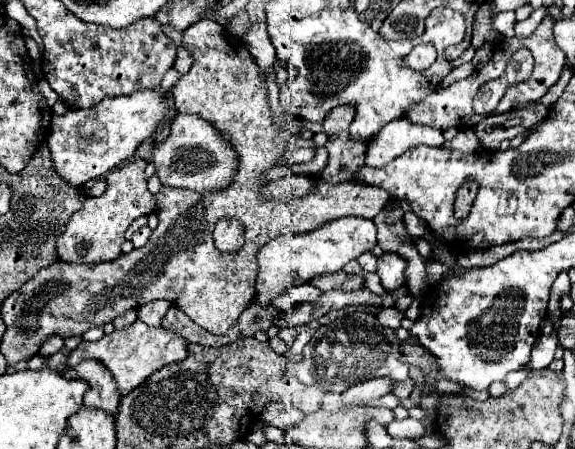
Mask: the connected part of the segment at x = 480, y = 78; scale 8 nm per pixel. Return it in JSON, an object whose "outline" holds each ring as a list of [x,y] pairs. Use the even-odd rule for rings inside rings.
{"outline":[[[489,62],[487,66],[477,68],[469,78],[463,78],[463,80],[453,82],[451,86],[443,88],[443,90],[441,90],[441,98],[439,98],[439,90],[437,90],[437,92],[431,92],[429,96],[425,96],[423,100],[411,104],[403,116],[407,116],[407,120],[411,120],[413,124],[427,124],[427,126],[433,126],[433,128],[439,128],[439,130],[447,130],[447,128],[451,128],[453,124],[475,126],[475,124],[477,124],[479,120],[483,120],[483,118],[473,112],[473,108],[471,108],[471,106],[473,106],[473,98],[475,98],[477,90],[479,90],[487,80],[497,78],[499,72],[503,72],[503,68],[493,66],[493,64]]]}

